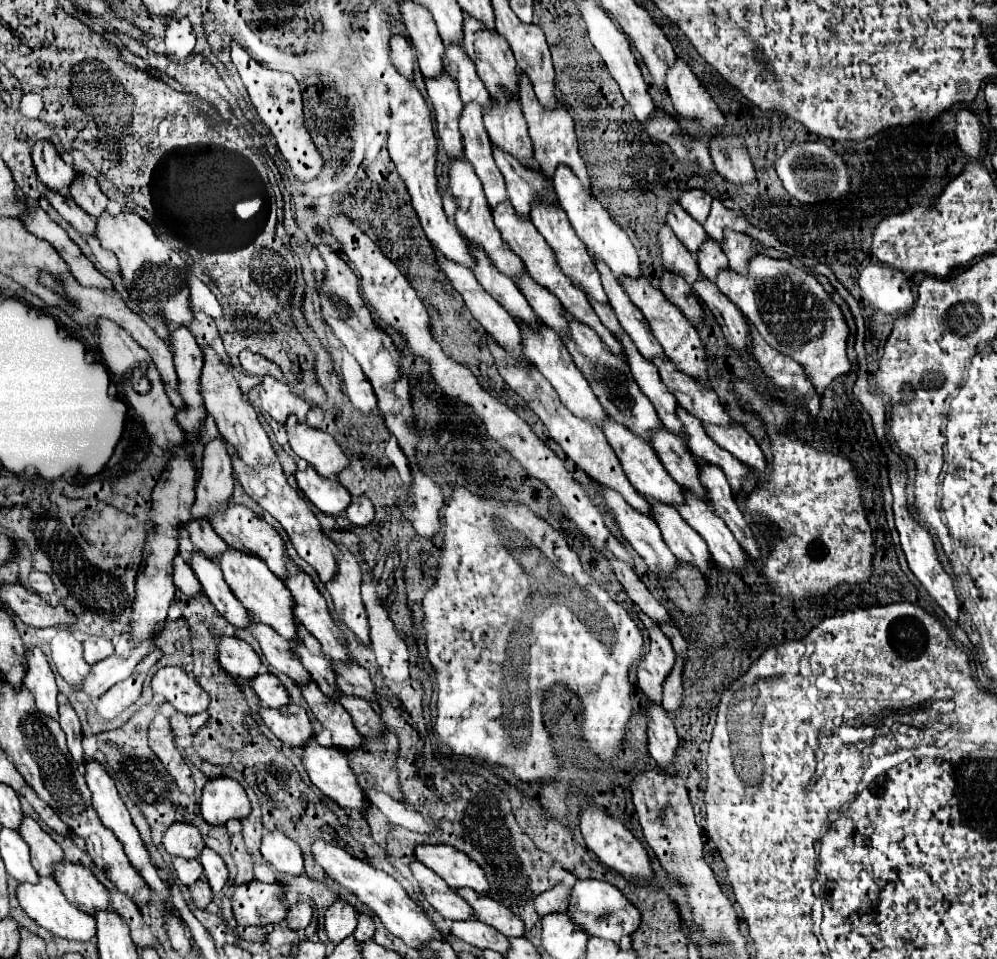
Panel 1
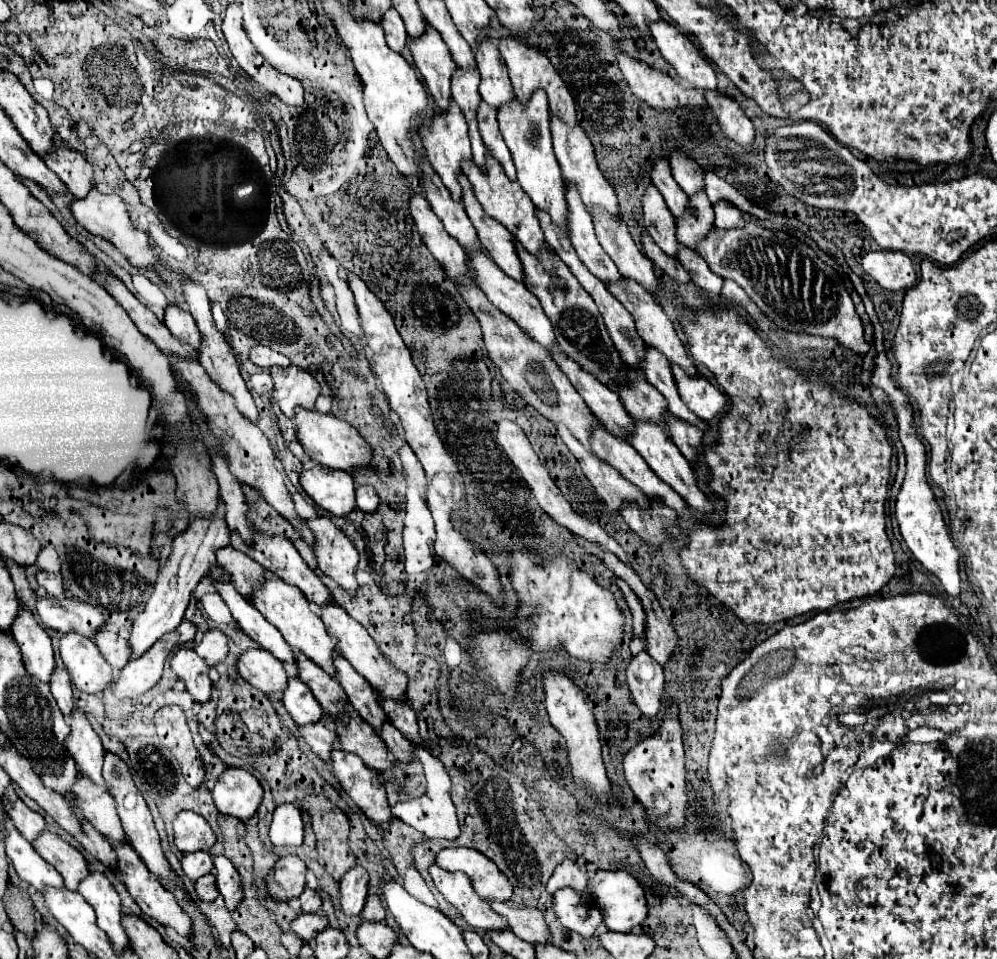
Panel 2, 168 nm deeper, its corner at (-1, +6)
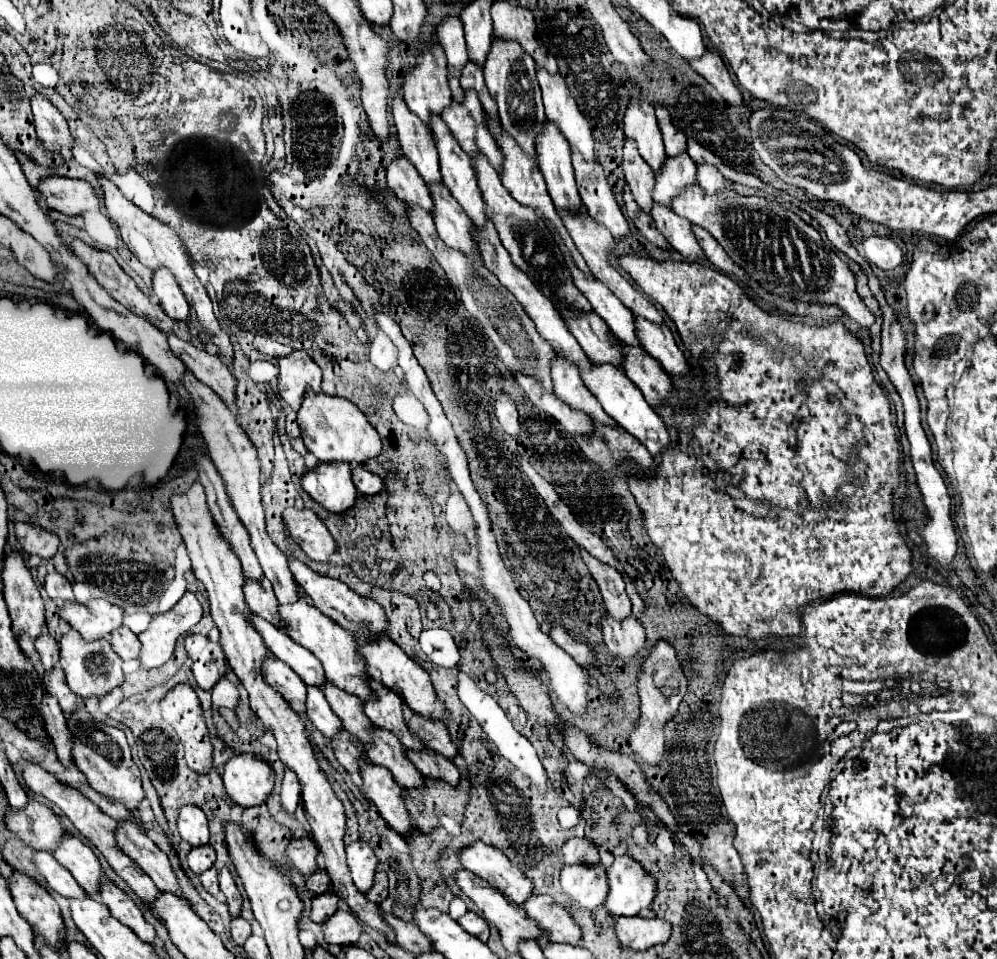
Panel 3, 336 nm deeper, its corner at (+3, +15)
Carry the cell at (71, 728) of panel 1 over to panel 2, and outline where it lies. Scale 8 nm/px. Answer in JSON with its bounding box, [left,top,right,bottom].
[50,669,76,719]

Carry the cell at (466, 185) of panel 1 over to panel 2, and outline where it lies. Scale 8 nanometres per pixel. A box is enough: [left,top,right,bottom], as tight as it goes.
[420,101,472,203]

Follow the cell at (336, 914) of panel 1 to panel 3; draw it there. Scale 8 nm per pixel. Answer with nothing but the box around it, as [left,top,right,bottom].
[346,840,378,892]

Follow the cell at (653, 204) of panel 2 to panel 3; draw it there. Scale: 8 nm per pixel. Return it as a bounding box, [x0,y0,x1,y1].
[622,138,654,212]

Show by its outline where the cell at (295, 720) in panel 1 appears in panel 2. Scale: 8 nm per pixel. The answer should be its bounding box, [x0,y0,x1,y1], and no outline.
[298,717,336,759]

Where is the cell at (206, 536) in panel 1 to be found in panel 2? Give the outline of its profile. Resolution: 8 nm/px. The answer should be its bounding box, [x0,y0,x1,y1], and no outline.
[216,547,264,601]

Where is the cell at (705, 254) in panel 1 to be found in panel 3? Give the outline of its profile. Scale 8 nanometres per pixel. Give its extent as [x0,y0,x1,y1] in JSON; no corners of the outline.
[654,152,696,206]

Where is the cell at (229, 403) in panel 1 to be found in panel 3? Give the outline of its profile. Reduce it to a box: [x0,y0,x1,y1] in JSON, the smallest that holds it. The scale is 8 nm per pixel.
[98,176,232,358]

